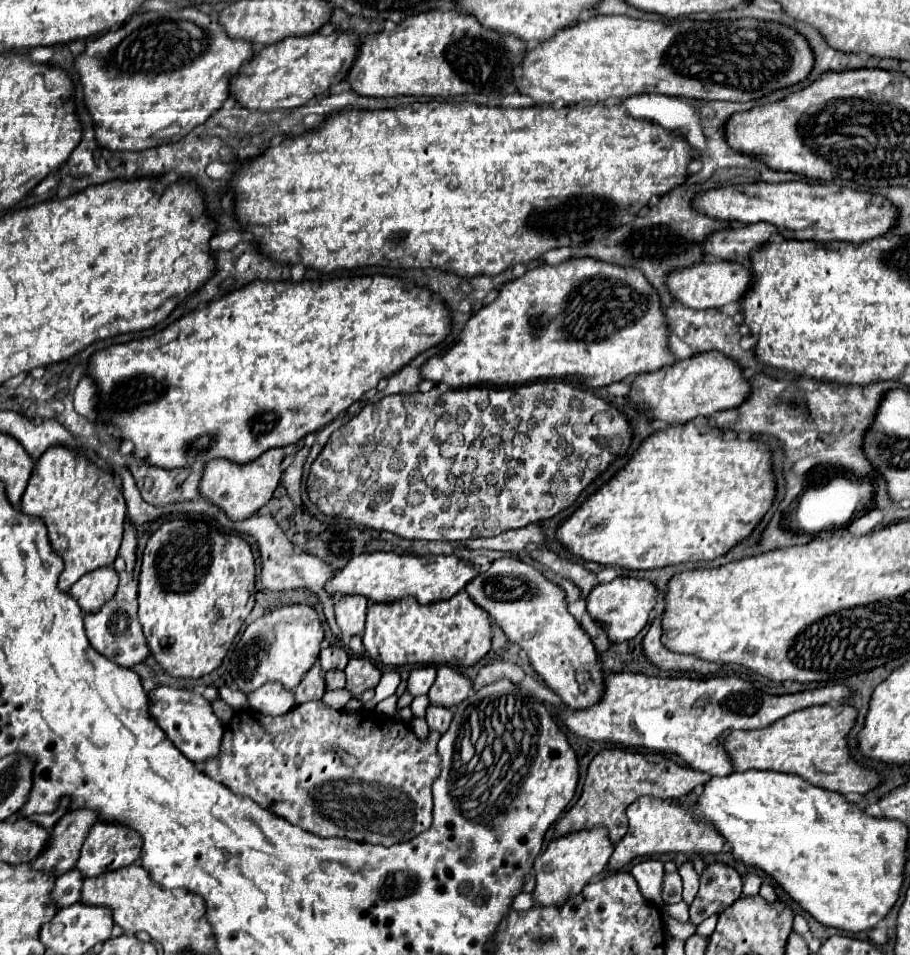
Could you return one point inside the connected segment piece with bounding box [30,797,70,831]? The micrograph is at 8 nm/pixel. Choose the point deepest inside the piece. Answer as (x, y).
(48, 821)

